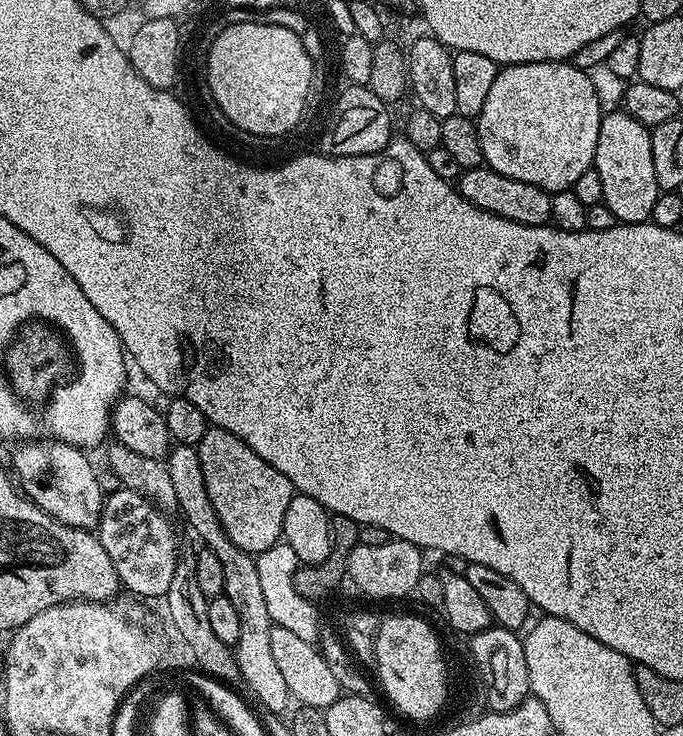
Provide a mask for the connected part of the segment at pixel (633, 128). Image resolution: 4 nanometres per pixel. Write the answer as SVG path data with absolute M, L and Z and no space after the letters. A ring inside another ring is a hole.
M623 110L600 117L594 167L598 178L602 178L602 202L614 210L616 219L621 224L645 223L651 217L654 202L661 194L654 178L654 157L650 154L651 137L649 128Z

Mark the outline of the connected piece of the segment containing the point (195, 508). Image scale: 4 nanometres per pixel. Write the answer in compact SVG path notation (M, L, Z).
M176 444L169 451L166 463L174 485L174 498L179 515L184 515L185 522L196 531L197 538L204 543L201 545L212 552L214 558L218 558L218 562L222 562L222 575L226 577L223 596L230 598L230 603L238 613L238 642L234 645L234 655L243 687L246 686L252 691L251 699L264 712L283 713L283 708L290 703L290 695L286 681L278 670L277 660L270 650L270 634L274 625L270 618L270 610L266 610L262 582L258 579L256 556L234 546L234 542L230 542L230 538L222 530L218 514L214 514L210 494L206 494L206 478L202 478L202 462L198 462L195 447Z

